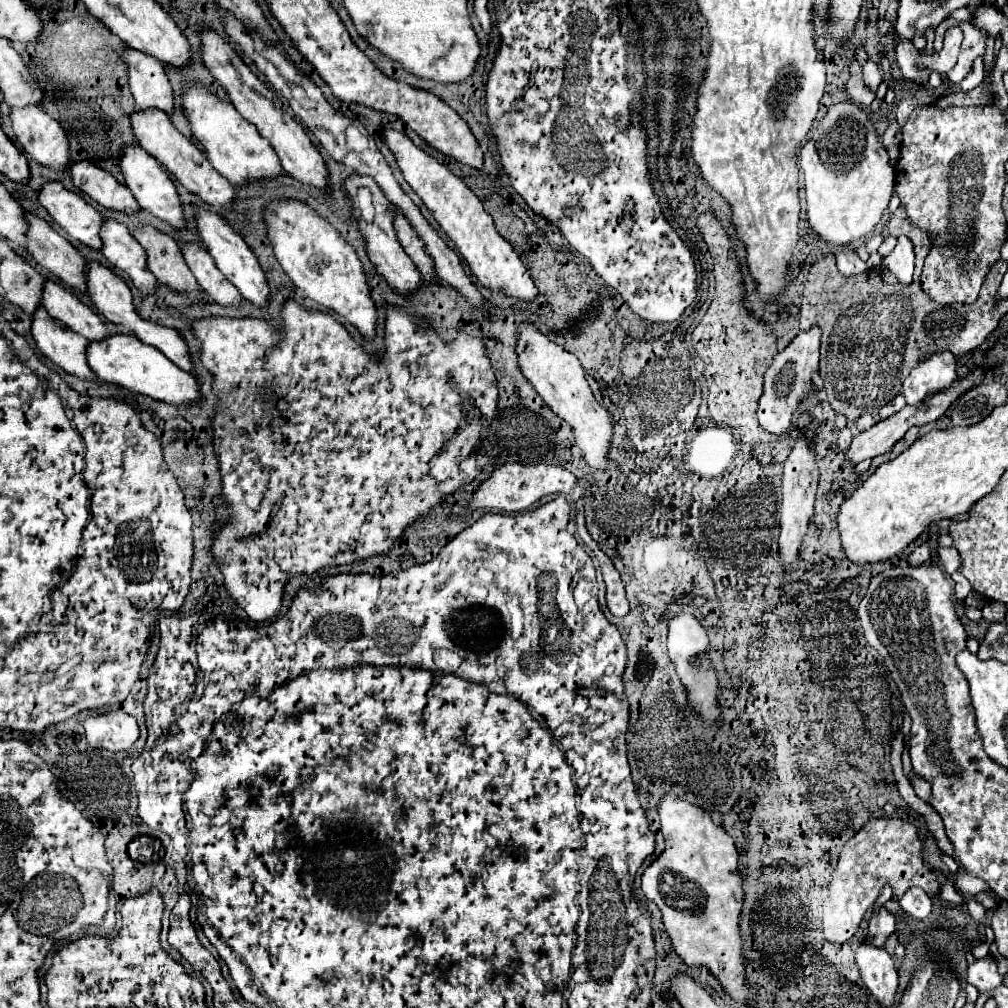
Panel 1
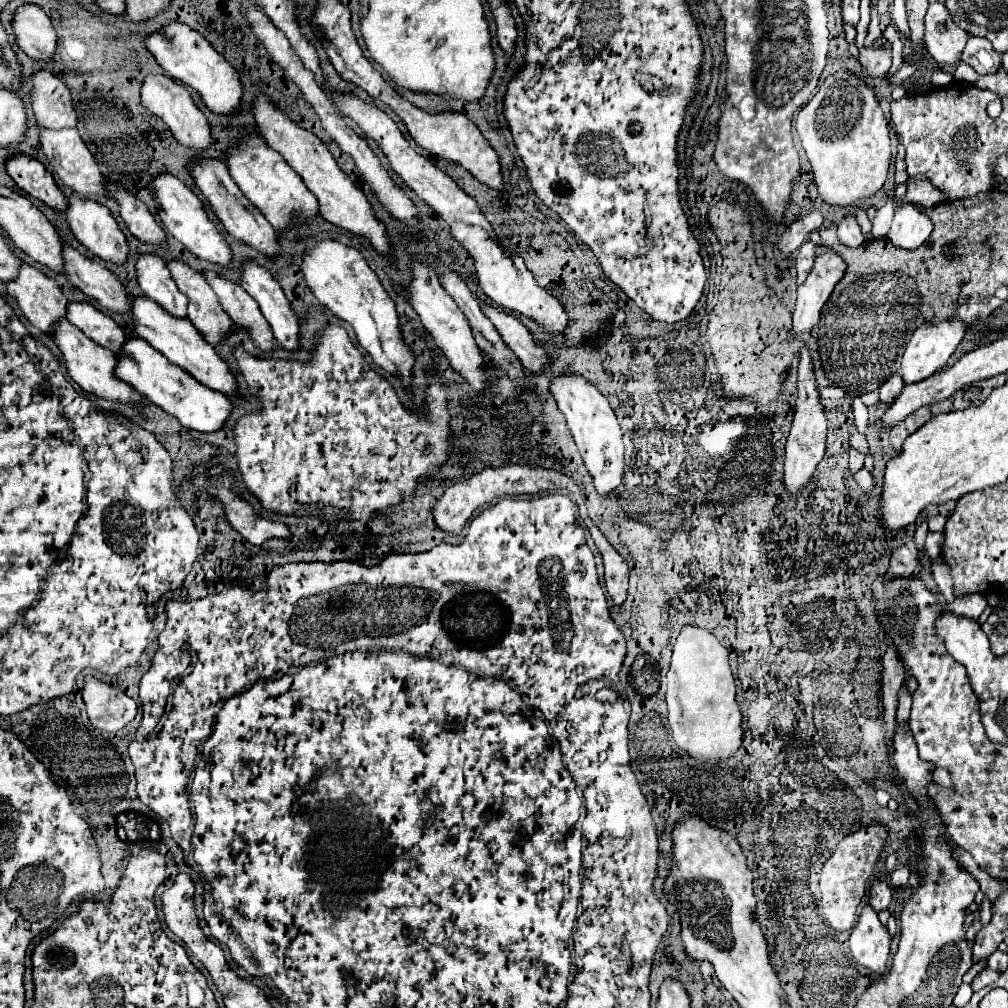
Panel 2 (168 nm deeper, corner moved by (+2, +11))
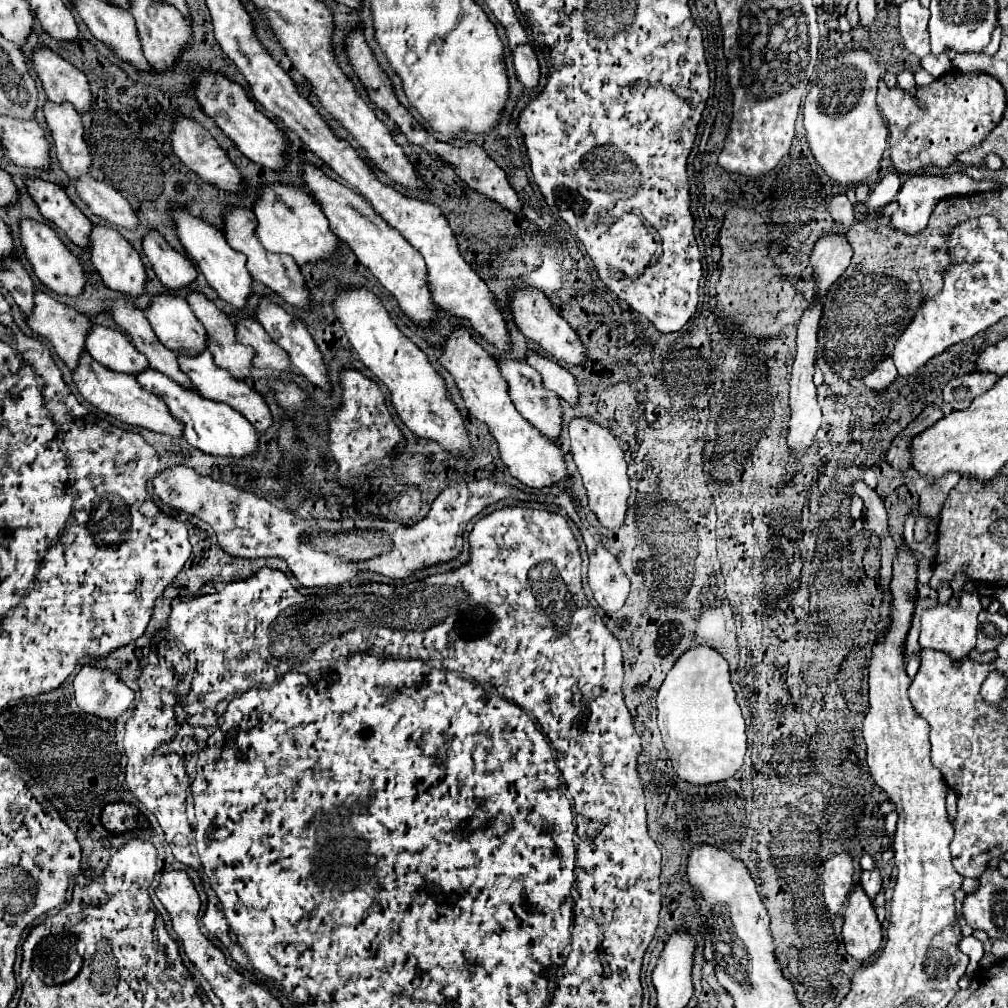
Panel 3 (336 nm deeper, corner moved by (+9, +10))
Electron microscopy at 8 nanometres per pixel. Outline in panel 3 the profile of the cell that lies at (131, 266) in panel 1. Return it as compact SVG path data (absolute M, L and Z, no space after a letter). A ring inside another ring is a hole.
M158 293L146 307L146 319L162 345L176 351L200 353L206 347L206 331L190 311L186 299L172 293Z

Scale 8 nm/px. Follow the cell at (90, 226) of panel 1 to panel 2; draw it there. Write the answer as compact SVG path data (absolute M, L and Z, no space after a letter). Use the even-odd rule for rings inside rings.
M75 196L69 198L69 208L65 212L65 218L69 222L69 228L71 232L75 234L75 238L89 250L93 252L95 256L99 256L101 260L107 260L107 262L113 262L113 264L125 264L127 262L127 254L129 254L129 246L127 246L127 240L125 240L125 234L119 230L115 218L111 216L111 212L93 202L93 200L79 200Z

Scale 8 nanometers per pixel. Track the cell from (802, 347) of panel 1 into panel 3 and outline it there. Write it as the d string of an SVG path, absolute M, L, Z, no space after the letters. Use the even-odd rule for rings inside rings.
M842 235L820 237L808 255L812 279L816 285L816 297L822 297L830 285L848 269L852 249Z

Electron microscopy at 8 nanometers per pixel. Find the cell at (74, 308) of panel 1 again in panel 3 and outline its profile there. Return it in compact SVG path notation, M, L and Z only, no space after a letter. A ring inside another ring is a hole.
M92 325L86 335L88 353L112 371L138 373L148 367L148 359L118 329Z

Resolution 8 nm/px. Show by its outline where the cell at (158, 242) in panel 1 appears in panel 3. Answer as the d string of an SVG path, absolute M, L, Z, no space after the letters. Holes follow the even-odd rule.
M198 291L188 293L186 301L206 329L206 349L214 355L216 365L228 369L236 379L248 377L254 349L236 341L234 325L228 315L224 315L212 299Z

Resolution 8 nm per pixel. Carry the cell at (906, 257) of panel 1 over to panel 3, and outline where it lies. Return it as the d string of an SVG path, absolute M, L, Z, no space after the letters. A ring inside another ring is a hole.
M954 173L948 179L940 179L934 175L912 175L904 181L904 185L900 187L896 201L898 201L898 209L890 219L890 225L896 231L902 233L910 233L910 235L918 235L922 229L926 229L928 225L928 217L934 209L934 205L948 195L968 195L968 193L976 193L976 191L990 191L996 189L996 183L992 181L974 181L970 179L966 173Z

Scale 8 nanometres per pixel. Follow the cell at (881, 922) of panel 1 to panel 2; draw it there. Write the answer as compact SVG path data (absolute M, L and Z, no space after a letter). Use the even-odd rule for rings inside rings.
M873 880L869 886L869 904L879 912L891 902L891 888L885 880Z

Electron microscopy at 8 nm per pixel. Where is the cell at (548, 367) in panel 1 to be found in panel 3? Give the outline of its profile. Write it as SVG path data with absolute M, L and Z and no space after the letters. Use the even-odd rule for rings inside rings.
M574 417L568 425L570 441L572 441L572 457L578 467L578 473L582 475L590 509L596 513L598 521L612 529L620 527L626 515L626 499L630 495L628 475L626 475L626 461L624 451L616 437L610 433L610 429L602 427L600 423L588 419L588 417Z

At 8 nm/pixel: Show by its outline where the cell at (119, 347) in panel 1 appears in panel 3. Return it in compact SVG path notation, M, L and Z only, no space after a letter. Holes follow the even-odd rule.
M152 367L144 369L142 373L136 373L134 377L142 385L142 389L154 393L158 399L162 399L166 403L170 415L184 425L184 439L192 447L206 451L206 453L214 453L214 455L234 455L234 457L244 457L244 455L256 451L258 431L230 405L204 399L202 395L178 385L174 379L166 377L164 373L160 373L158 369L152 369Z

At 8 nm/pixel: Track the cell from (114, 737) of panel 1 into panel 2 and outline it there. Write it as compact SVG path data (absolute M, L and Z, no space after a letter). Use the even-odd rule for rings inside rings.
M85 676L85 686L81 692L87 706L87 716L99 730L117 732L137 714L137 702L133 698L111 684L97 680L95 676Z

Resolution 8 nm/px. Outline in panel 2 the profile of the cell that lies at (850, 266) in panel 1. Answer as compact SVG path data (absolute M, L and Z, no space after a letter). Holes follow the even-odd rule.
M845 216L845 218L839 222L839 226L837 226L837 236L839 236L839 240L841 240L843 244L847 244L847 246L851 246L851 248L857 248L859 244L865 242L865 238L863 238L863 234L861 234L861 226L859 226L859 222L857 222L855 216Z

